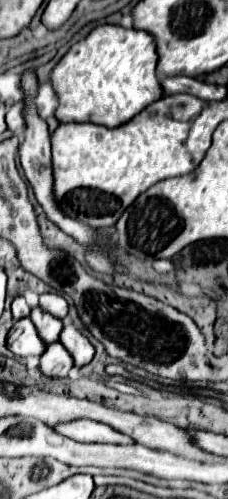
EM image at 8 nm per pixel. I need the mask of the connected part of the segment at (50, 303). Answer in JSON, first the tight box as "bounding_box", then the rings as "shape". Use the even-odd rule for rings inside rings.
{"bounding_box":[39,294,67,318],"shape":[[[41,294],[39,296],[39,308],[53,314],[55,318],[67,316],[67,302],[61,294]]]}

